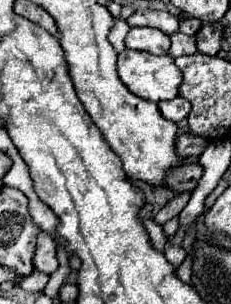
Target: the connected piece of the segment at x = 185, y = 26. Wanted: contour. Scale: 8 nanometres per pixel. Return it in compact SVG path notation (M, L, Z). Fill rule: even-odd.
M182 18L180 20L180 32L188 34L188 36L194 36L200 26L202 26L202 20L198 20L198 18Z

